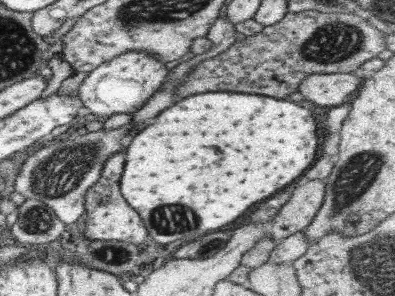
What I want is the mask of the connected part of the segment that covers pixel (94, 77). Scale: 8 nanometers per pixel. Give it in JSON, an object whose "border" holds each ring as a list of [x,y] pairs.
{"border":[[[143,51],[121,53],[86,72],[76,93],[77,99],[85,109],[89,109],[89,118],[109,117],[117,113],[132,114],[143,107],[164,82],[168,74],[164,64]]]}

